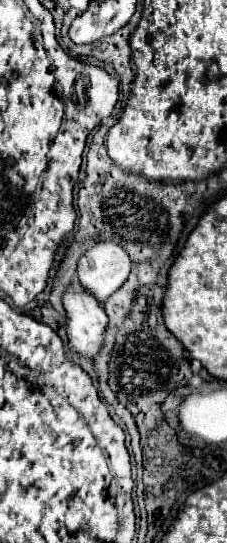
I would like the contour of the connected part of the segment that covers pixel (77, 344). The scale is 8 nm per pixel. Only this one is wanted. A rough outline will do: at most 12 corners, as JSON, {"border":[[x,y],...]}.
{"border":[[79,282],[63,292],[69,346],[99,352],[107,314]]}

